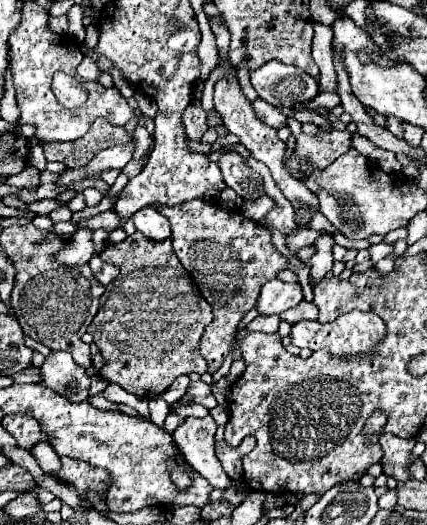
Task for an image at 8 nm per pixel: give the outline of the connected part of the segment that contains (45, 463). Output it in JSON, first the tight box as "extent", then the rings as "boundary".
{"extent":[31,441,61,473],"boundary":[[[39,441],[33,449],[31,449],[31,455],[37,459],[39,467],[45,471],[45,473],[53,473],[59,469],[61,461],[59,461],[59,455],[49,447],[47,441]]]}

